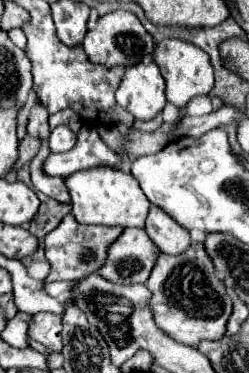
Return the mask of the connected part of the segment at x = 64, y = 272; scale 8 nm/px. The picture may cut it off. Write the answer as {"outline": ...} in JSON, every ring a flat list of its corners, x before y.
{"outline":[[66,215,60,225,50,231,44,239,46,245,46,259,52,265,52,271,46,281,78,281,104,265,108,245,122,233,120,227,92,227,80,225,72,215]]}

